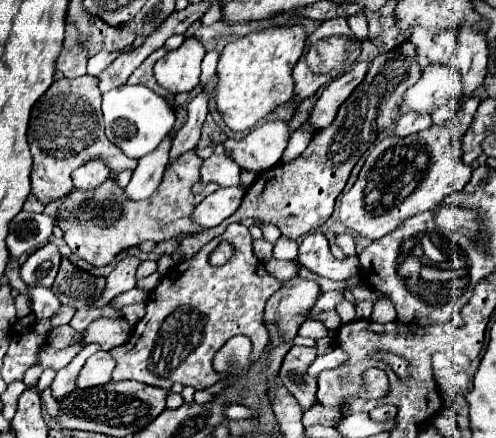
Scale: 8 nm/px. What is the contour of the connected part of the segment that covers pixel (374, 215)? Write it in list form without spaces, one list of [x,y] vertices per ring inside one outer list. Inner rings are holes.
[[[478,97],[467,99],[453,121],[445,127],[429,127],[403,139],[387,135],[381,143],[377,143],[355,185],[341,197],[341,223],[355,235],[375,241],[395,231],[413,215],[421,211],[435,211],[447,195],[463,189],[471,179],[471,167],[459,161],[457,137],[467,131],[480,102]]]

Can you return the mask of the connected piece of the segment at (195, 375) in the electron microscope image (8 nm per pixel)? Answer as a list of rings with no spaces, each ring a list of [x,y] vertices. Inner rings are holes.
[[[233,223],[223,235],[207,243],[193,259],[175,265],[151,291],[145,321],[141,319],[135,325],[127,343],[109,351],[117,361],[113,381],[135,379],[167,391],[175,383],[191,385],[197,391],[207,389],[221,381],[221,375],[213,369],[215,353],[239,333],[251,339],[251,363],[257,363],[269,343],[263,309],[267,299],[281,287],[281,281],[267,273],[263,261],[255,257],[251,243],[253,237],[249,229],[241,223]],[[223,241],[231,243],[233,255],[225,265],[213,267],[209,263],[209,255]]]

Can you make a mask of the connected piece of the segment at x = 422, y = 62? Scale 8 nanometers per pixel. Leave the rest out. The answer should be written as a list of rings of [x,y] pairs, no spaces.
[[[421,27],[411,31],[411,43],[415,45],[415,59],[421,69],[433,63],[451,63],[457,49],[457,37],[451,31],[431,35]]]

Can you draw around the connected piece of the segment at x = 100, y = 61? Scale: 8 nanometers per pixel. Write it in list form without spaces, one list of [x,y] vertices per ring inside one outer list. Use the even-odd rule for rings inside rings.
[[[99,51],[97,55],[93,55],[93,57],[89,59],[89,65],[87,65],[89,75],[99,75],[99,73],[107,67],[107,63],[111,63],[117,55],[119,55],[119,53],[109,53],[109,51]]]

